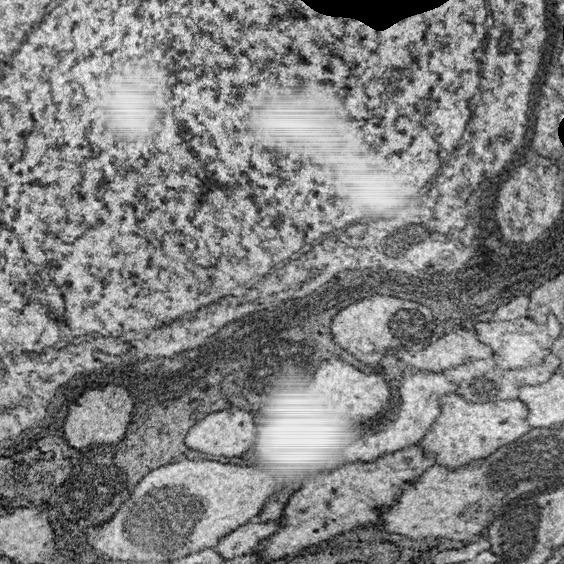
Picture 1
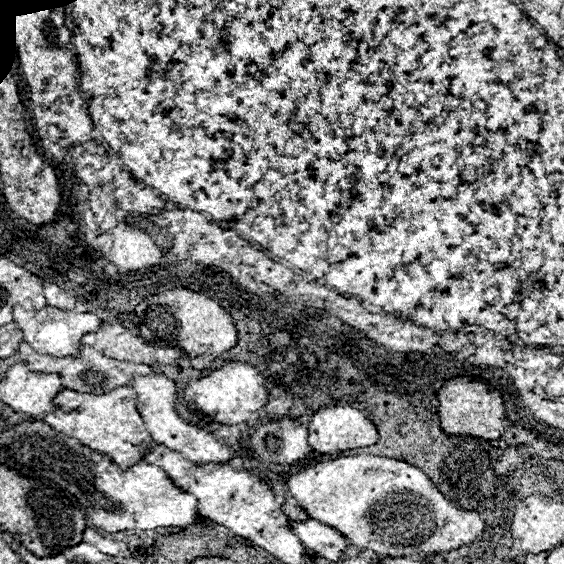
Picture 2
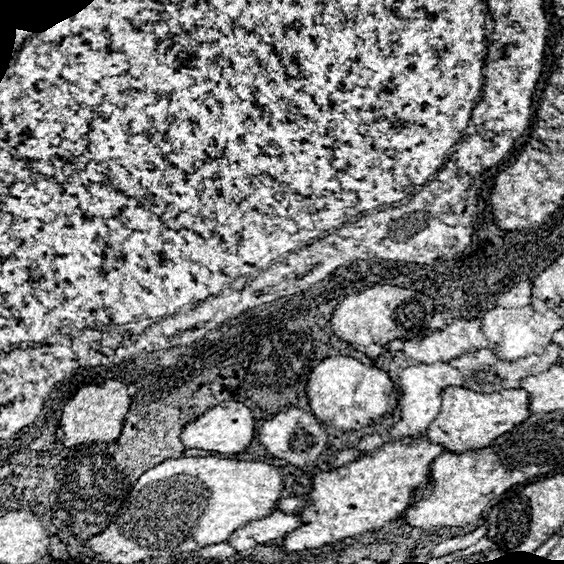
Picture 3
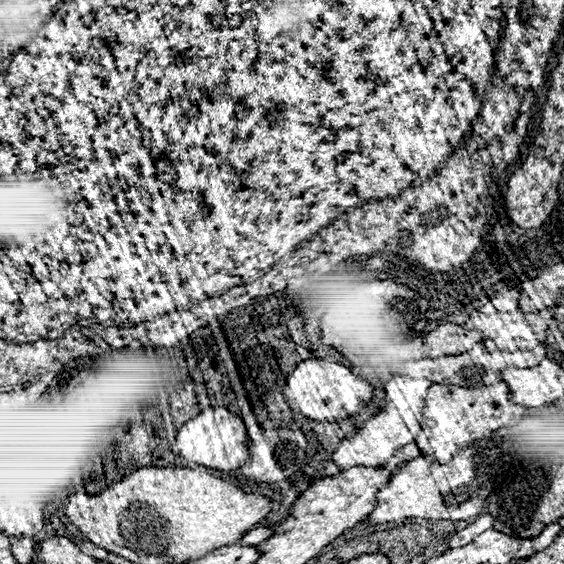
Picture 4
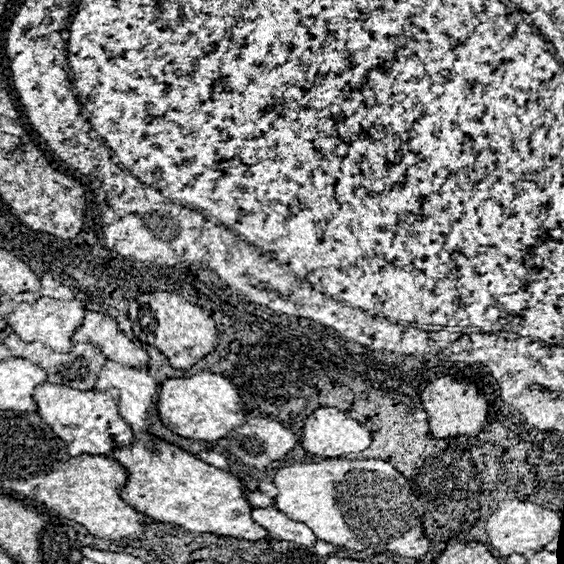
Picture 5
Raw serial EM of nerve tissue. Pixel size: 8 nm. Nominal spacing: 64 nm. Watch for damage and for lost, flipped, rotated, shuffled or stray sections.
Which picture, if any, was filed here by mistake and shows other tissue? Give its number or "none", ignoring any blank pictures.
none

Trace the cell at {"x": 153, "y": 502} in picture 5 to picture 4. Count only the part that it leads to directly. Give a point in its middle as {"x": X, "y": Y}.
{"x": 327, "y": 511}

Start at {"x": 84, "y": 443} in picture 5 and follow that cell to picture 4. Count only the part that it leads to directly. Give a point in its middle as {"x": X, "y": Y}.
{"x": 457, "y": 417}

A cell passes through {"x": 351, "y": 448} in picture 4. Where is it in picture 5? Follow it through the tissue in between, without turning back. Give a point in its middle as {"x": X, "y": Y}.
{"x": 136, "y": 390}

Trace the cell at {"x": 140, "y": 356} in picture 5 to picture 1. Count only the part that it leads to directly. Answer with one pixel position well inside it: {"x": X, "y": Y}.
{"x": 459, "y": 347}

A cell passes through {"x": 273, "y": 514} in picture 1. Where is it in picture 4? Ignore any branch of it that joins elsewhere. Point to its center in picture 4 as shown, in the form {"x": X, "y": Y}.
{"x": 259, "y": 534}

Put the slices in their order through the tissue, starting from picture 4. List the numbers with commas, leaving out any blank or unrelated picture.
4, 2, 1, 3, 5

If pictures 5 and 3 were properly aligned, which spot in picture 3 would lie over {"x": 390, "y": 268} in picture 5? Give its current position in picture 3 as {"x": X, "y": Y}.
{"x": 170, "y": 260}

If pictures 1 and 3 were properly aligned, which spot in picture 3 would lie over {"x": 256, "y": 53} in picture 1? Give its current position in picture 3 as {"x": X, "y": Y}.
{"x": 271, "y": 59}

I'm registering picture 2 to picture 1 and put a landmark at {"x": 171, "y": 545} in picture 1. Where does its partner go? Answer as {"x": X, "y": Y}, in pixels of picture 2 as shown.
{"x": 383, "y": 542}

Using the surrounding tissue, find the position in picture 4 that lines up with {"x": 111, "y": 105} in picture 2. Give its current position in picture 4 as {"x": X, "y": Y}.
{"x": 459, "y": 99}

